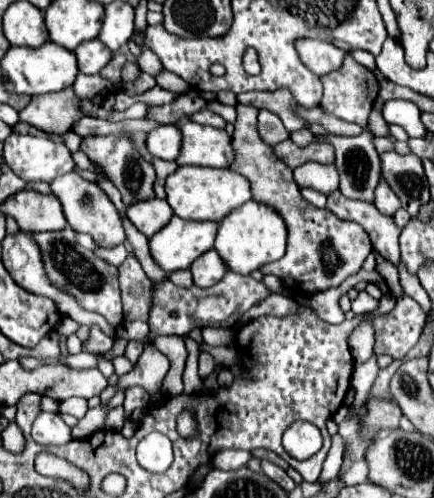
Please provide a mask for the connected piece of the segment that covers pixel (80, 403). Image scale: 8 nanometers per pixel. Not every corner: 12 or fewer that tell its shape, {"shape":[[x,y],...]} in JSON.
{"shape":[[69,397],[59,403],[59,413],[81,419],[87,413],[85,397]]}

